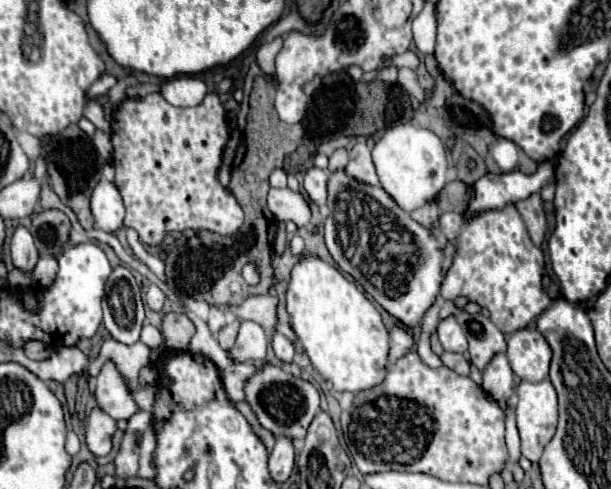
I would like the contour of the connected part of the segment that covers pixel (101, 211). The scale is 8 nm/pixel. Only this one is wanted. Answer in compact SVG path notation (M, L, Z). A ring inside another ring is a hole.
M101 179L97 183L97 187L91 193L91 213L95 217L97 227L101 227L107 233L113 233L123 225L125 207L115 183L107 179Z

